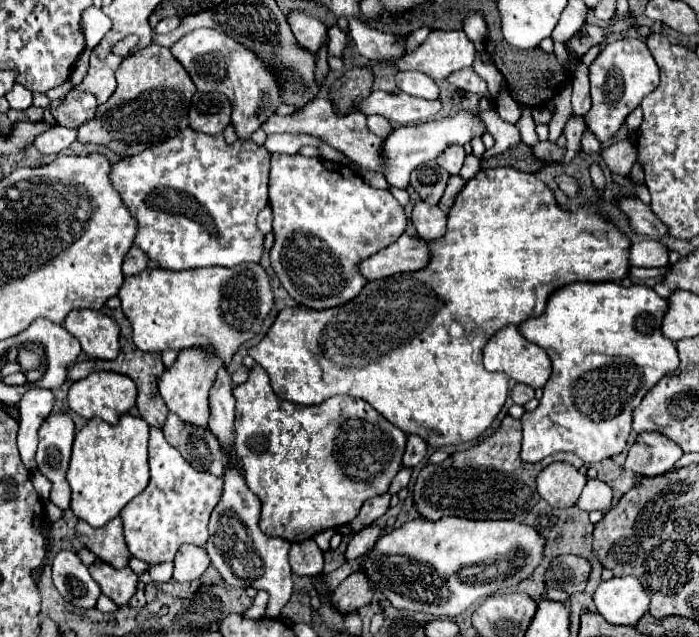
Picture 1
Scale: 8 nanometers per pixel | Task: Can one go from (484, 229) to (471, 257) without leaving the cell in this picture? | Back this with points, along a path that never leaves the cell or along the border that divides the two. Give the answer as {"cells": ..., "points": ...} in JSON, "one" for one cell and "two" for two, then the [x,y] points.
{"cells":"one","points":[[477,260]]}

